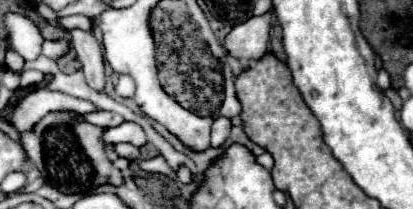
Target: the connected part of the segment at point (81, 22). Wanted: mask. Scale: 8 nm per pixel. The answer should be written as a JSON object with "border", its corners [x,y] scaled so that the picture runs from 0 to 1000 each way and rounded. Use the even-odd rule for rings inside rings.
{"border":[[[162,77],[162,86],[143,86],[143,105],[148,105],[148,124],[157,144],[196,134],[196,144],[211,144],[211,153],[220,144],[225,153],[225,115],[220,115],[220,96],[211,77]]]}

